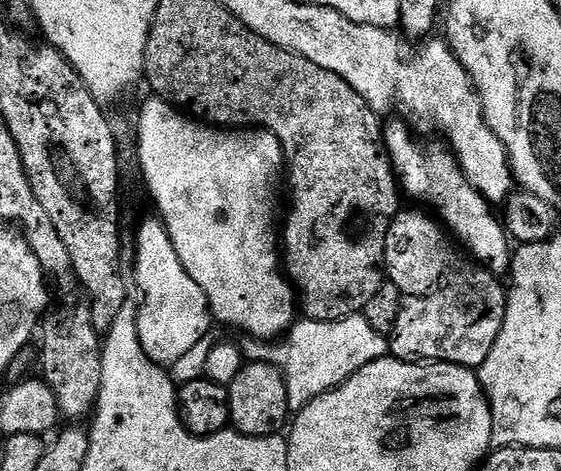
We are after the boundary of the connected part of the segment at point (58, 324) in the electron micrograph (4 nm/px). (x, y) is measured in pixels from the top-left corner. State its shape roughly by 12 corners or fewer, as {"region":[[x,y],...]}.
{"region":[[83,301],[38,327],[42,378],[61,415],[87,419],[102,388],[102,334]]}

